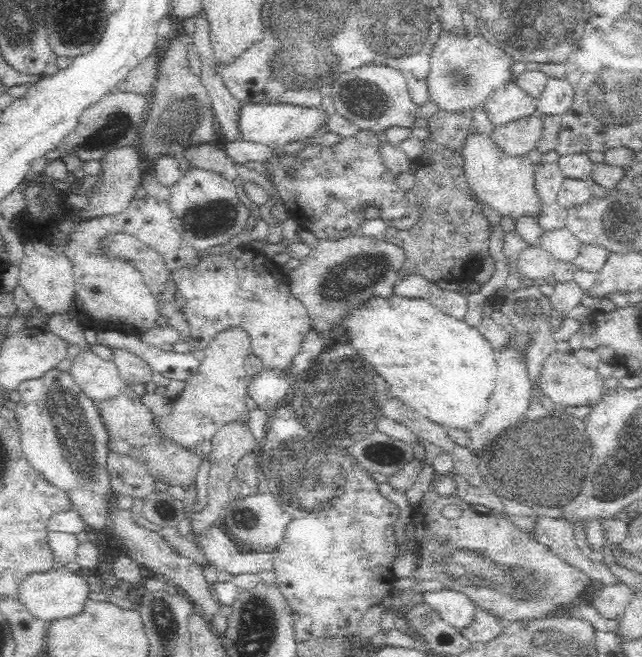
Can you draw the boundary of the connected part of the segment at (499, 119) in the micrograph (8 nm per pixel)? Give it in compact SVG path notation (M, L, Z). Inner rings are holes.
M506 81L485 100L485 109L494 127L532 116L537 99L524 92L518 83Z

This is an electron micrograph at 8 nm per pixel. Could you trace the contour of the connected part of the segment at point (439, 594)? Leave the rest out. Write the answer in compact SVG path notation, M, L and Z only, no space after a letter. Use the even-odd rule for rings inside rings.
M448 589L428 591L423 595L424 602L456 630L461 631L475 621L478 606L468 596Z

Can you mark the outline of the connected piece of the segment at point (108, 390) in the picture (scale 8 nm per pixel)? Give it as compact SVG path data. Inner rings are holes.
M88 348L74 357L69 371L78 386L97 403L116 396L125 386L115 363L103 360Z

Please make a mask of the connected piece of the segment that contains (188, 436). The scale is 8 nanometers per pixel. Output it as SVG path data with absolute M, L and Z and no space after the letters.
M226 326L216 336L210 338L210 350L206 350L206 358L202 360L202 370L194 378L187 381L181 397L175 399L175 411L163 419L155 417L159 427L178 444L197 449L204 440L211 440L224 423L247 416L245 397L247 396L244 378L244 358L250 354L250 334L245 328Z

